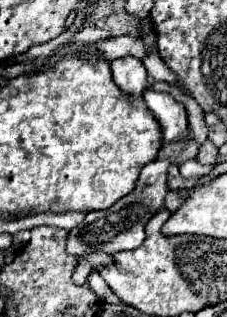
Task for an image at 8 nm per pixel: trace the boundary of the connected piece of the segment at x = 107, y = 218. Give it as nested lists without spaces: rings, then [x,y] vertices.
[[[186,134],[186,140],[178,140],[178,144],[166,144],[160,148],[158,158],[148,162],[138,180],[136,180],[136,188],[122,196],[120,200],[116,200],[114,206],[110,206],[108,210],[96,210],[96,212],[88,212],[84,216],[84,220],[74,226],[68,232],[66,238],[66,252],[74,254],[74,256],[82,256],[82,254],[92,254],[92,252],[106,252],[106,254],[116,254],[122,250],[134,250],[144,242],[144,226],[146,222],[162,208],[164,196],[168,190],[164,190],[164,172],[168,174],[168,166],[170,162],[176,162],[178,166],[190,158],[196,158],[198,154],[198,146],[192,138],[192,134]]]

